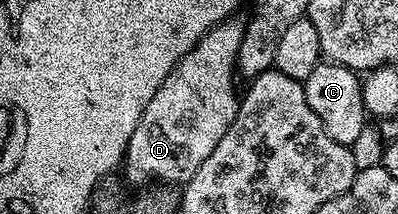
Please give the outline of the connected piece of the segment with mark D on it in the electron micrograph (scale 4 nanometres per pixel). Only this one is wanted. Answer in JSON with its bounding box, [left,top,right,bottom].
[122,20,244,188]

